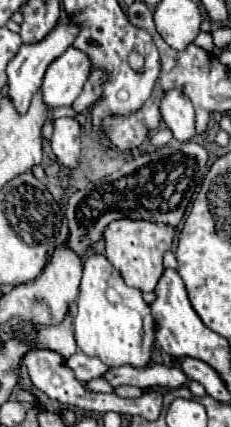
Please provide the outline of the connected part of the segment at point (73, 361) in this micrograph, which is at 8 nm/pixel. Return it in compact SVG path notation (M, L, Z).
M75 352L65 362L75 372L75 378L81 380L81 382L89 382L89 380L101 376L101 372L105 372L105 368L107 368L101 360L91 358L91 356L85 356L83 352Z

